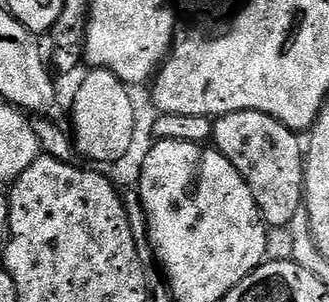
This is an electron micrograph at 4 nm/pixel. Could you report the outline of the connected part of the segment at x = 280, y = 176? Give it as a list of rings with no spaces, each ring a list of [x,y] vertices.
[[[241,110],[225,114],[214,121],[215,135],[213,144],[224,158],[247,179],[247,183],[258,193],[260,209],[270,227],[277,229],[285,226],[305,208],[307,194],[307,157],[305,144],[299,141],[300,133],[294,128],[285,126],[277,118],[257,110]]]

